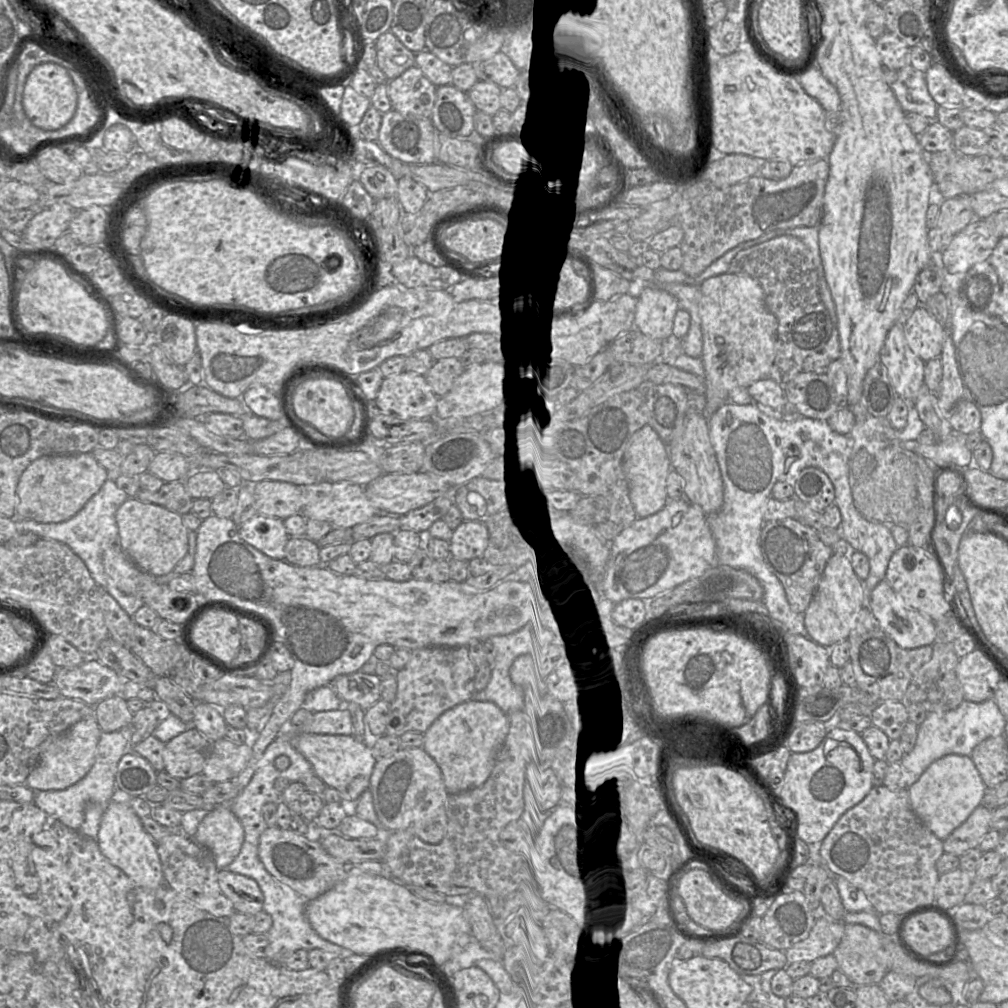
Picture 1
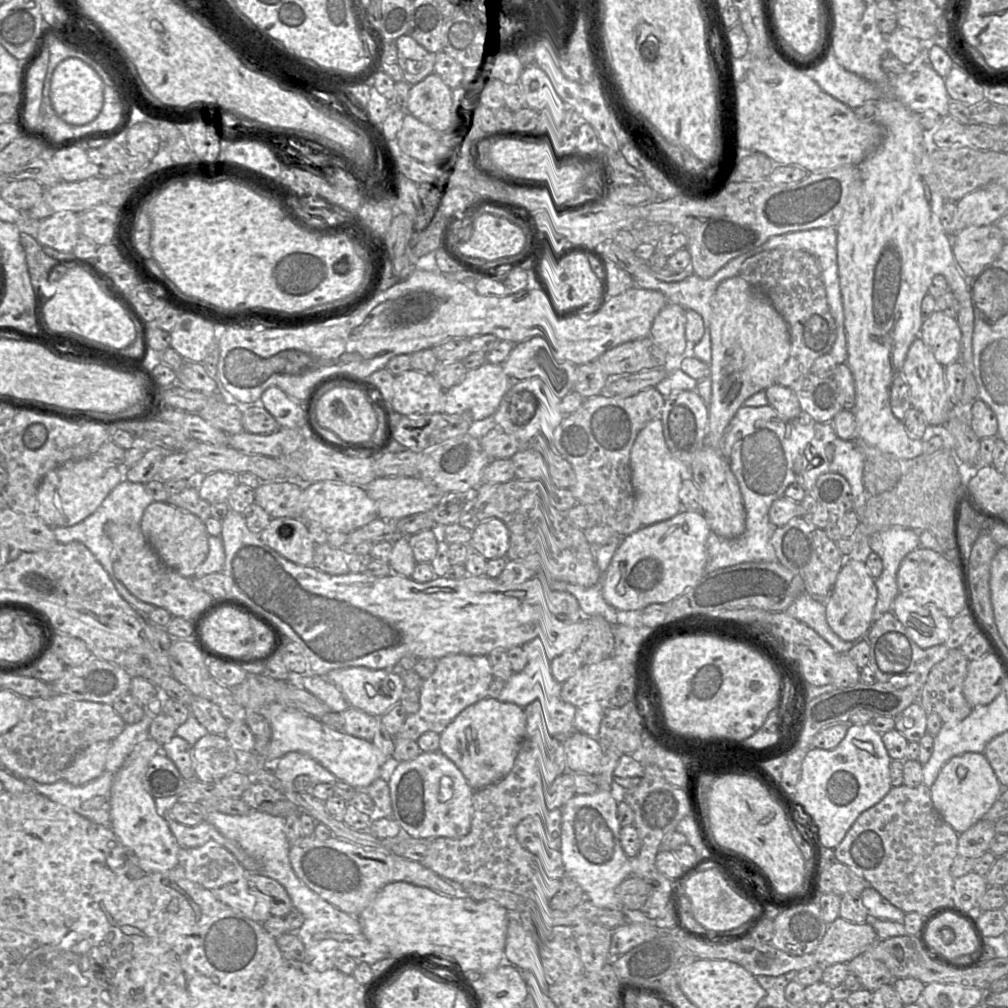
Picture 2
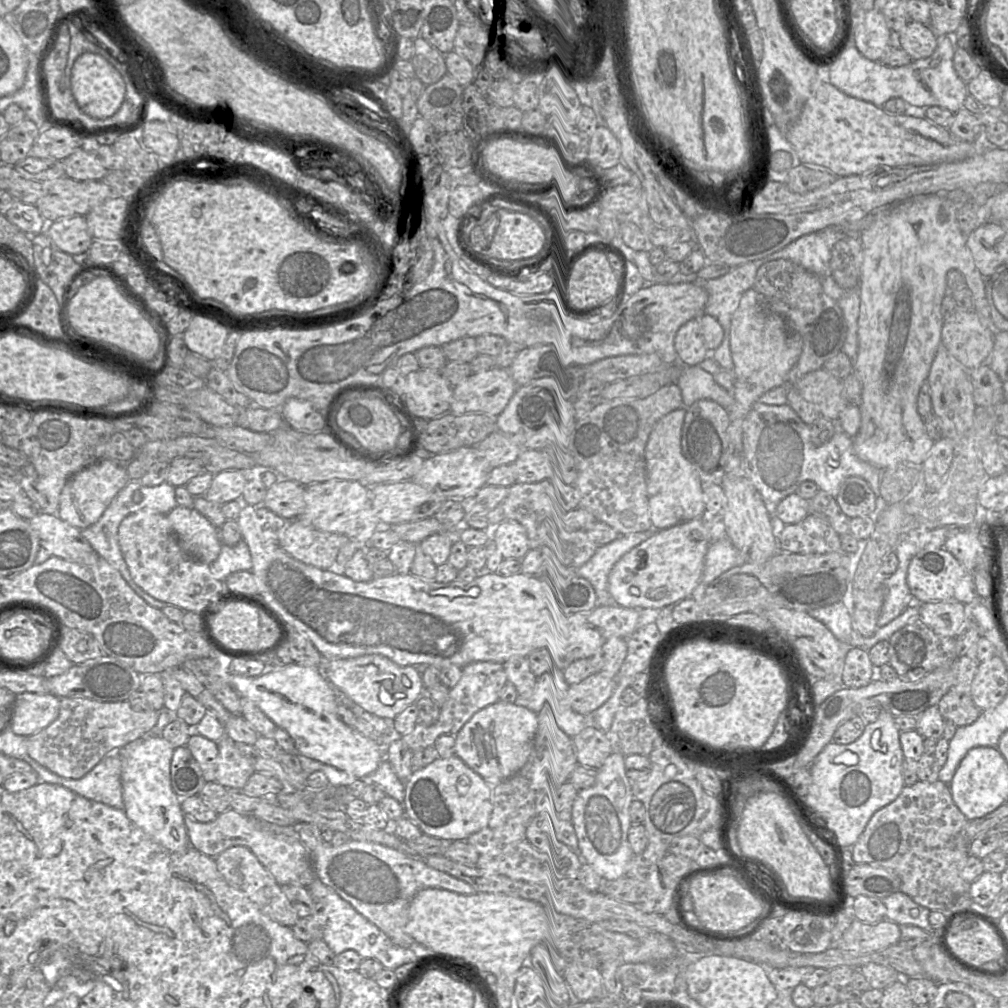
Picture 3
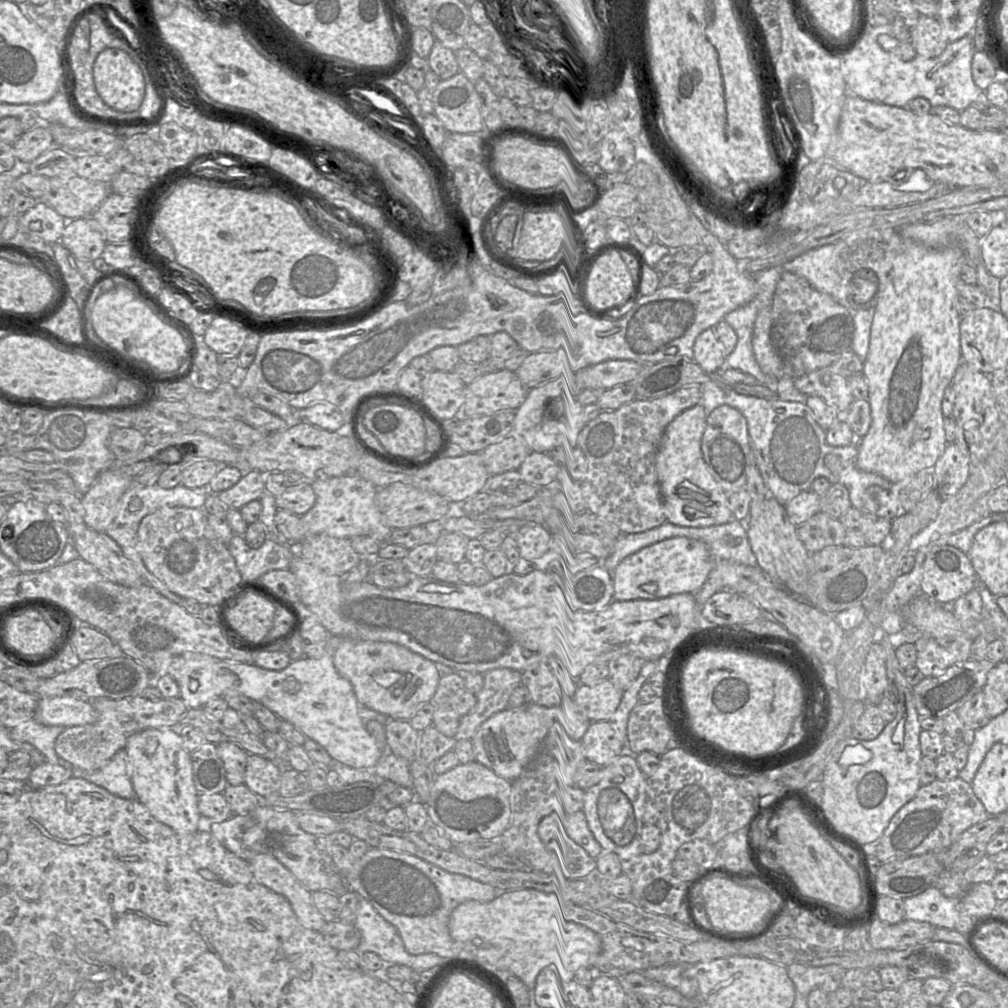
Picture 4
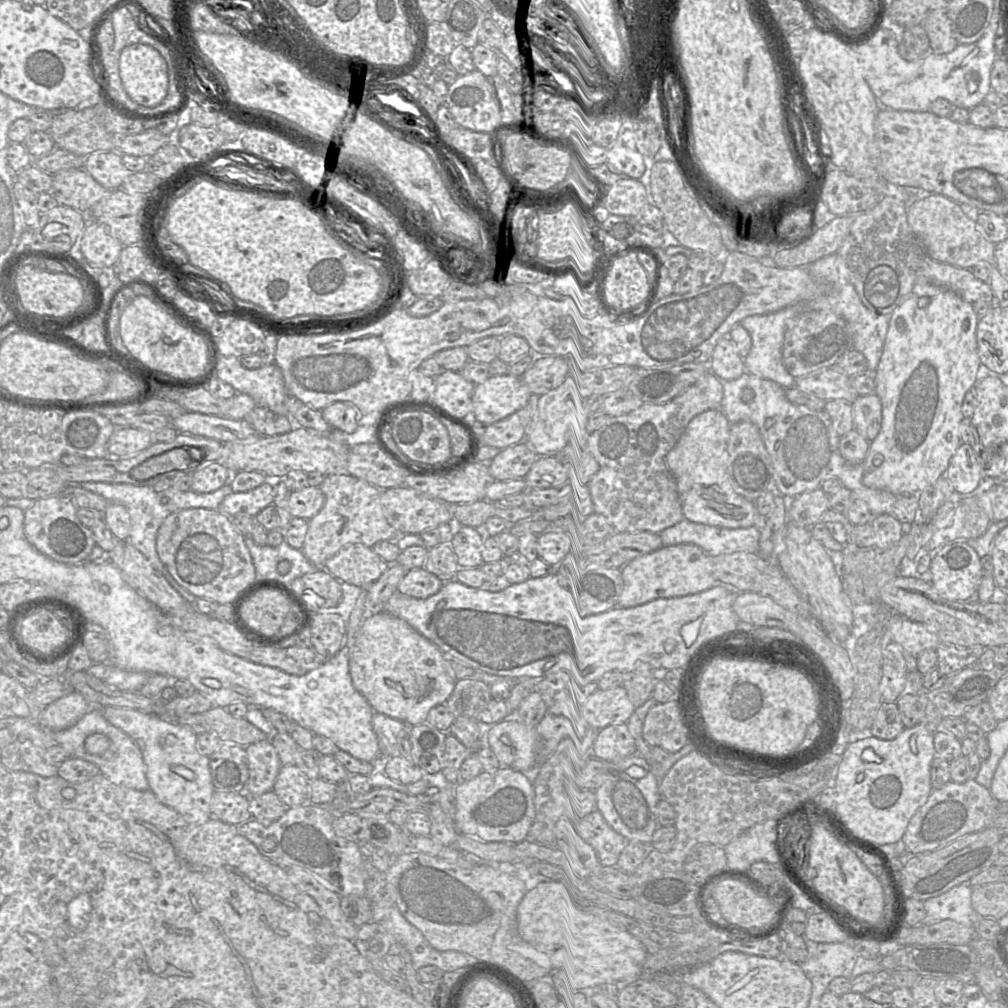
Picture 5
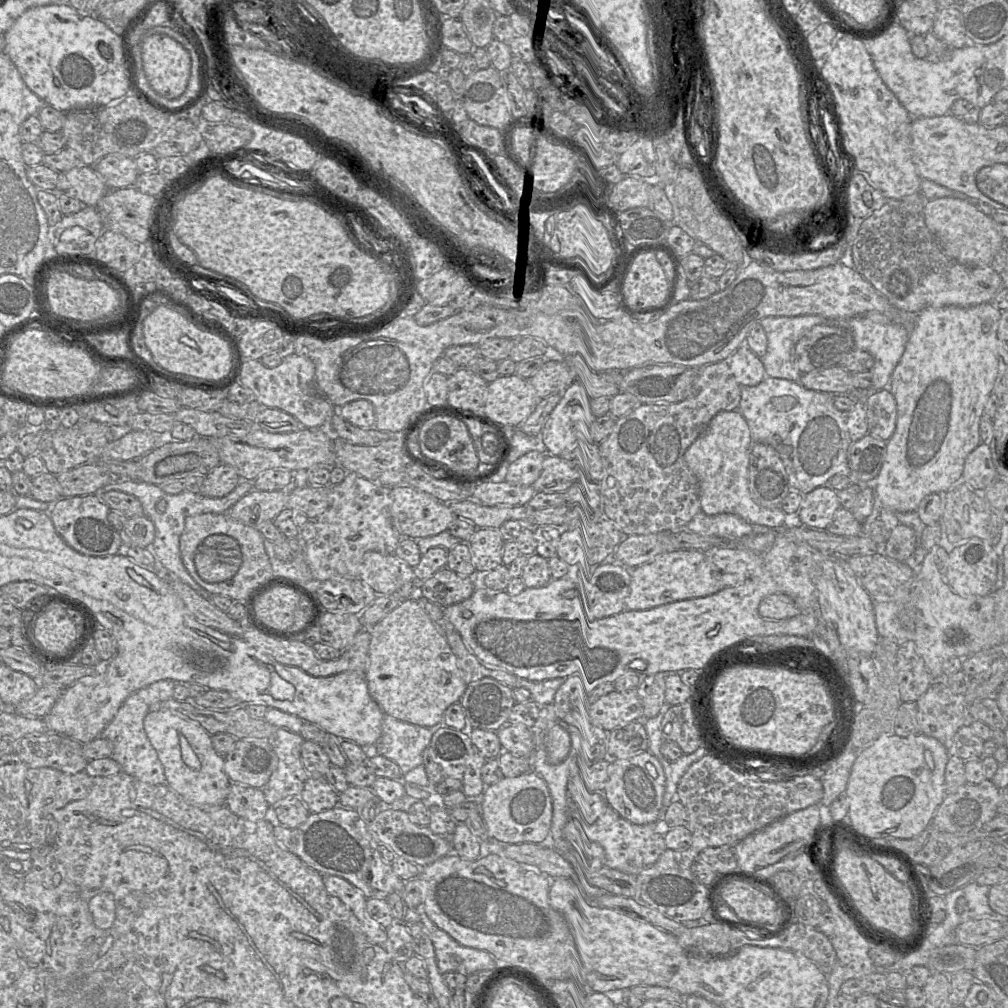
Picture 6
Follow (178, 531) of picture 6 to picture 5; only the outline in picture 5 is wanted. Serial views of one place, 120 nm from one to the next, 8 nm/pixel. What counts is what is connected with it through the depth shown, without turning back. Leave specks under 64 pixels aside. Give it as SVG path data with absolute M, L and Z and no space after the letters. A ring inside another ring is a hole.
M96 481L84 482L78 485L81 485L83 488L103 496L109 500L110 503L120 503L128 509L131 517L131 531L128 537L128 542L138 549L147 558L153 568L162 574L168 584L177 589L178 593L191 605L197 599L197 597L193 596L186 589L181 587L172 578L157 554L157 533L165 518L174 512L190 508L218 509L223 499L233 492L229 483L209 493L198 493L191 489L188 491L180 491L172 488L161 492L156 492L152 486L137 486L128 483Z

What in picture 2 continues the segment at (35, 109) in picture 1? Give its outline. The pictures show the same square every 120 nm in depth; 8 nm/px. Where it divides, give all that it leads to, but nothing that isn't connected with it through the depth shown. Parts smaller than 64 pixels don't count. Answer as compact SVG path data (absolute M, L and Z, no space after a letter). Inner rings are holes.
M67 58L55 68L50 84L50 100L55 113L66 123L84 125L93 121L104 103L104 82L98 72L85 61Z

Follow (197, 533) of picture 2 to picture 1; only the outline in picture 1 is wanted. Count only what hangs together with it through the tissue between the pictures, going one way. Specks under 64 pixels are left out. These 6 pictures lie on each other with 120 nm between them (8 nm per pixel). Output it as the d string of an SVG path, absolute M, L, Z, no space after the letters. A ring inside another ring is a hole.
M128 498L117 510L116 523L120 545L134 564L153 576L168 583L174 576L174 569L188 552L189 531L182 517L162 506Z

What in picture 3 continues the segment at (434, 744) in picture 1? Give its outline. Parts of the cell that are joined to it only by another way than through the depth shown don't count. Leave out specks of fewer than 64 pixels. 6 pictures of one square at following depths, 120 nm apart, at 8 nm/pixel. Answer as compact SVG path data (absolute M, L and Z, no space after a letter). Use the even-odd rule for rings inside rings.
M498 701L476 712L457 733L455 756L494 787L511 778L528 762L537 727L537 713L514 703Z

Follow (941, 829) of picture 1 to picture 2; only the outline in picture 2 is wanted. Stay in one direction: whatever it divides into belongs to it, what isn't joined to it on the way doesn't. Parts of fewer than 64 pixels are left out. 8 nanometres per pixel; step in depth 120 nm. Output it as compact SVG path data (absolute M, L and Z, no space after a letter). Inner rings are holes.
M966 752L951 758L930 786L935 810L959 834L984 817L1003 789L985 755L977 752Z

